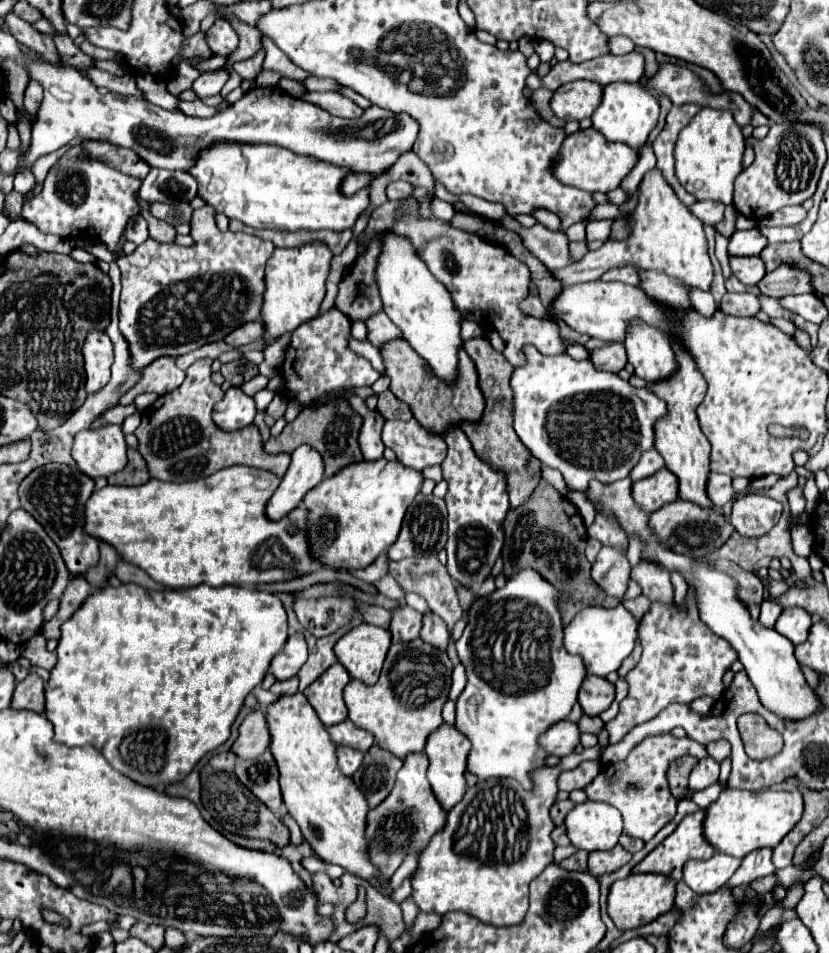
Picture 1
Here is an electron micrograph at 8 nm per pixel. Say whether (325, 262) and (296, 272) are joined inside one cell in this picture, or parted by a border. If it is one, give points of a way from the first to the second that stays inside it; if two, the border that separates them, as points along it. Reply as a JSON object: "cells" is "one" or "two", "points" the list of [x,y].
{"cells":"one","points":[[315,279]]}

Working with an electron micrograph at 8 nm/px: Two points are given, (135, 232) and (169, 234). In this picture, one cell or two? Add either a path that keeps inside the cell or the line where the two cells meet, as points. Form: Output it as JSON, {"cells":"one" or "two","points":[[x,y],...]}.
{"cells":"two","points":[[140,214],[147,220],[149,238]]}

